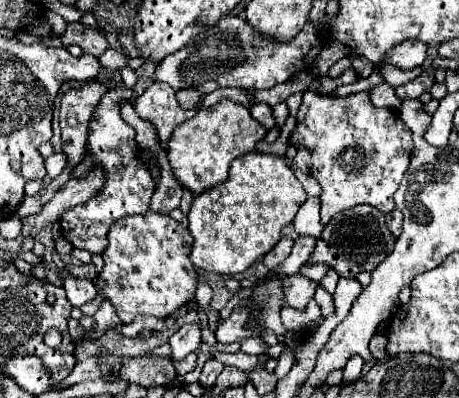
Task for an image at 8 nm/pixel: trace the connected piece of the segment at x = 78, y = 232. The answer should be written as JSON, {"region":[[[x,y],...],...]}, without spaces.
{"region":[[[126,86],[108,90],[100,104],[96,106],[92,120],[90,120],[90,132],[88,132],[88,142],[86,142],[86,156],[92,156],[92,170],[102,168],[104,170],[104,186],[94,194],[86,204],[74,206],[60,218],[60,226],[64,232],[64,238],[74,246],[74,248],[84,248],[92,254],[102,254],[108,246],[106,234],[108,228],[120,220],[122,216],[130,214],[144,214],[150,204],[150,196],[154,192],[154,182],[150,176],[148,166],[140,158],[140,148],[134,140],[136,132],[130,124],[126,124],[120,116],[120,100],[130,100],[132,90]]]}

